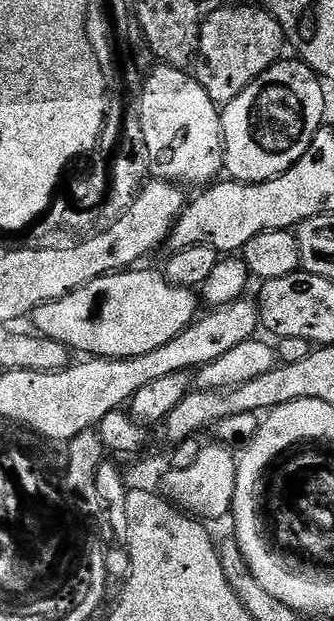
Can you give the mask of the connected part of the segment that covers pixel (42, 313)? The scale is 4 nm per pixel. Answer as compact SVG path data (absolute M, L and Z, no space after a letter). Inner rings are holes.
M142 269L102 275L64 297L40 305L32 312L33 330L52 341L60 341L71 352L83 351L83 356L99 359L131 359L152 353L160 349L160 345L168 345L172 337L179 335L187 325L194 322L200 311L199 296L189 287L178 287L170 282L161 270L138 270Z

